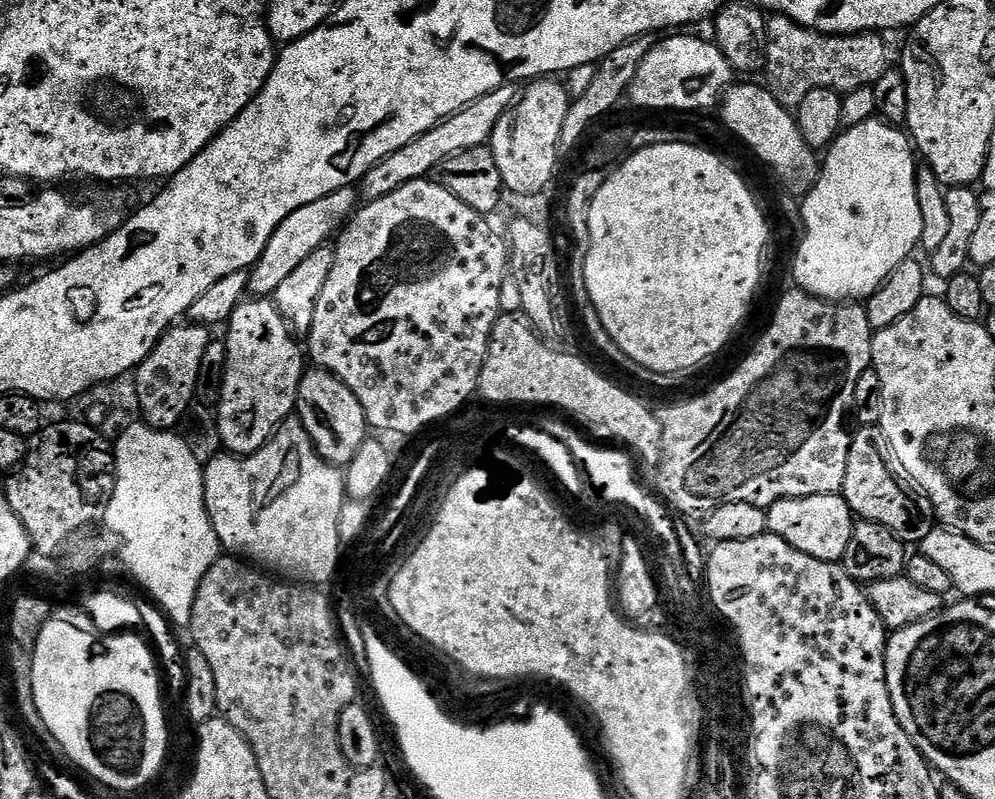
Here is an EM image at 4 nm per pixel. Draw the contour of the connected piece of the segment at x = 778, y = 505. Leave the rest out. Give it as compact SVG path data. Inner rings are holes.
M843 495L786 498L774 502L766 511L768 532L790 542L794 550L802 554L810 554L810 558L818 558L831 564L843 561L854 523L853 510L846 503Z

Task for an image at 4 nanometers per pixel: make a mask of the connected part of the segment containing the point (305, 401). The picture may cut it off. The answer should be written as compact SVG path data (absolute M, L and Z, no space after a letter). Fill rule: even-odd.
M312 366L305 371L298 386L295 415L312 440L318 455L328 464L347 466L354 454L358 454L358 446L362 446L362 442L370 436L362 402L358 402L350 389L325 368Z

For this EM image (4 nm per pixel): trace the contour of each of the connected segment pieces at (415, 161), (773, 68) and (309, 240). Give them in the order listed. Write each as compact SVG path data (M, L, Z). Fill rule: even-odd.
M504 84L498 90L486 94L475 100L473 104L468 104L462 110L458 110L453 116L441 120L430 130L426 130L426 134L406 142L406 146L402 146L402 150L394 150L394 154L382 158L382 162L378 162L364 175L362 181L363 199L370 201L386 198L386 194L398 190L398 186L406 186L406 182L431 177L434 166L438 166L438 162L442 162L462 150L485 147L492 139L494 126L498 126L498 118L508 115L517 99L517 85Z
M775 14L767 17L766 26L766 62L764 63L763 79L766 78L768 93L783 108L795 110L810 94L810 90L834 90L838 93L870 88L876 85L878 78L890 70L888 64L888 44L879 32L857 32L855 36L828 36L824 32L815 32L794 23L790 18Z
M355 187L343 188L334 194L326 194L326 198L318 198L318 202L310 202L310 206L294 210L294 214L290 214L290 218L286 218L286 222L274 230L270 242L266 242L266 250L262 250L258 262L252 265L248 272L247 291L256 298L268 298L276 293L278 286L282 286L282 282L299 263L309 254L314 254L314 250L325 247L348 223L358 207L356 196L358 200Z

